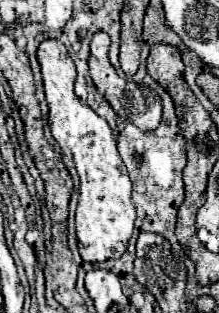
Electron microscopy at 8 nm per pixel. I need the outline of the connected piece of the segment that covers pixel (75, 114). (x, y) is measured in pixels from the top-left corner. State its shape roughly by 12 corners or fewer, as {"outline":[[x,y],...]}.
{"outline":[[64,43],[38,63],[52,137],[80,175],[78,251],[120,257],[132,181],[110,125],[74,93]]}

